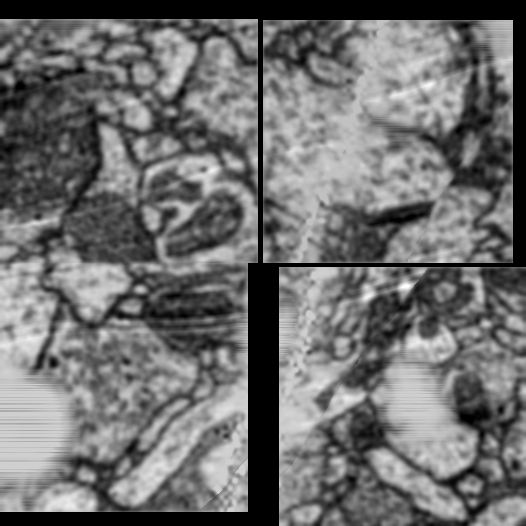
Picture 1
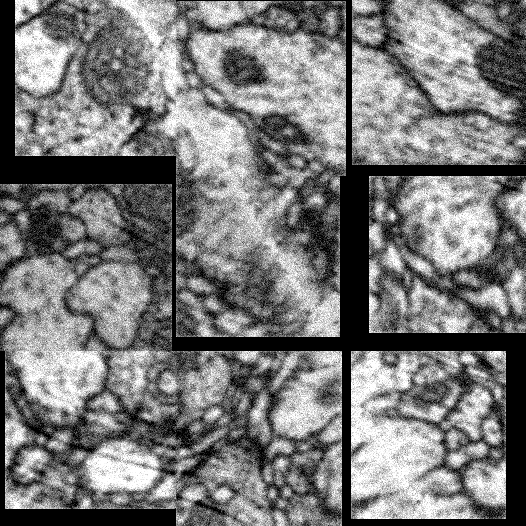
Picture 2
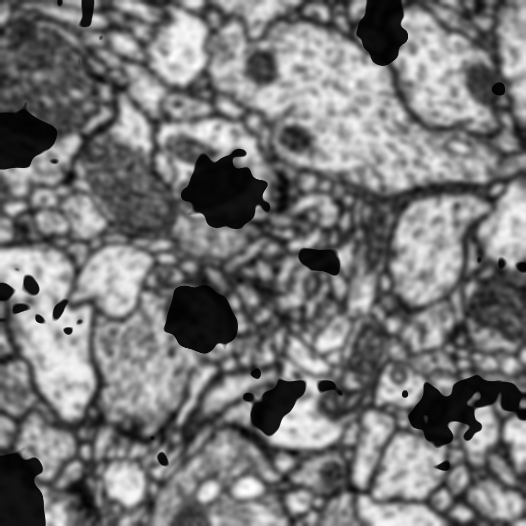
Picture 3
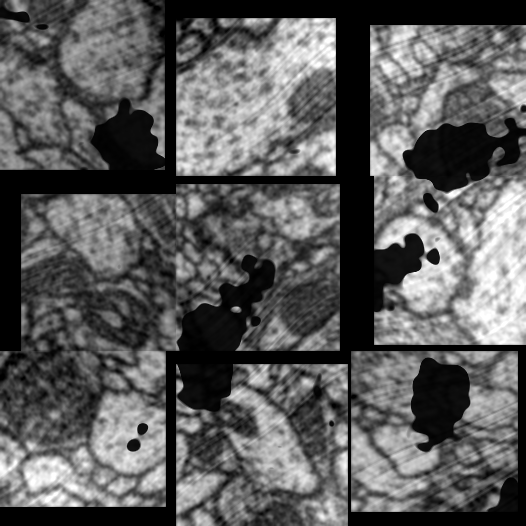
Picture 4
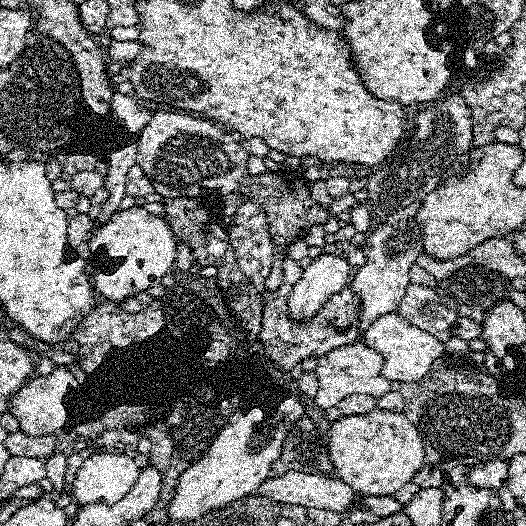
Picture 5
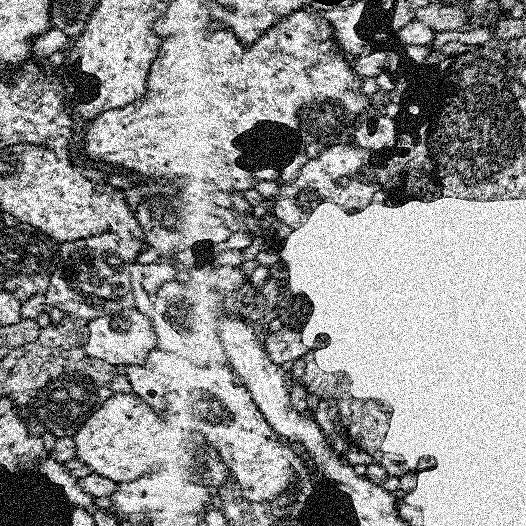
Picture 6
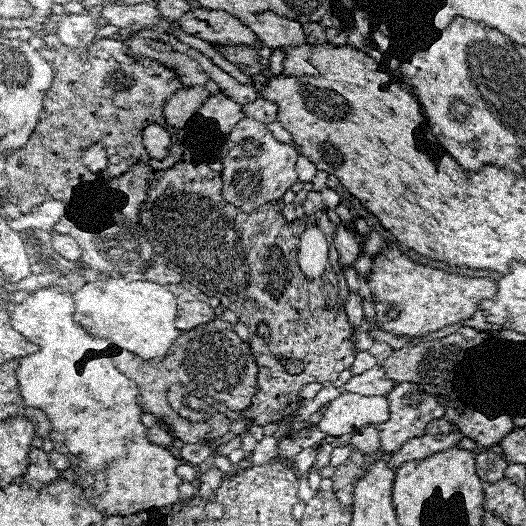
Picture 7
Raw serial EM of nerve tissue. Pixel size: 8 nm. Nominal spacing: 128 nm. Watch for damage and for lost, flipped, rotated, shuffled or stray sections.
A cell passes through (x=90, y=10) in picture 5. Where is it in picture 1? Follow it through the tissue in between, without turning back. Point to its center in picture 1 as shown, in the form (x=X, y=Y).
(x=124, y=54)

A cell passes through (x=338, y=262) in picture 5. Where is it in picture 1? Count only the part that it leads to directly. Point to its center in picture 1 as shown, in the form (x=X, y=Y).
(x=147, y=478)

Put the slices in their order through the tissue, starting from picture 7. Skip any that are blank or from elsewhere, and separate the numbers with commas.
7, 2, 3, 1, 6, 4, 5

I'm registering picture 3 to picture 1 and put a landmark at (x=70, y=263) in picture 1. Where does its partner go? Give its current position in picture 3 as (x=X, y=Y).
(x=100, y=252)

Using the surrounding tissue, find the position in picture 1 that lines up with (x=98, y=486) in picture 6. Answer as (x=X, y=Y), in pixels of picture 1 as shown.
(x=449, y=482)

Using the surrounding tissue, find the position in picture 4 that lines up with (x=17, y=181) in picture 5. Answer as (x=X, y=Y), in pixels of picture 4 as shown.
(x=522, y=178)

